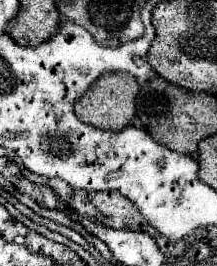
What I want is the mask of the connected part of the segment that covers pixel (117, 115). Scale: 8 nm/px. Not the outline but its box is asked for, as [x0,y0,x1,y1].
[75,73,139,131]

